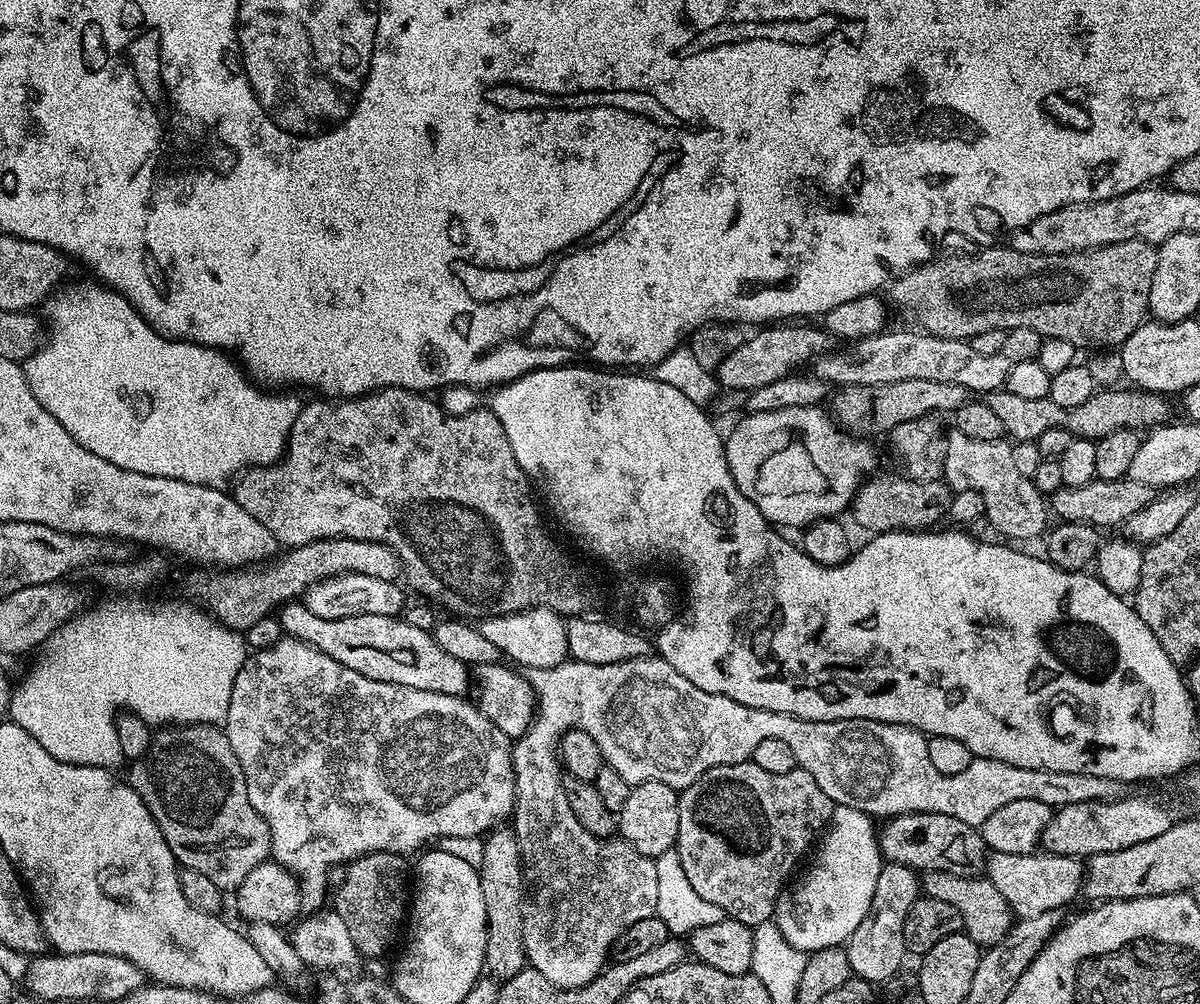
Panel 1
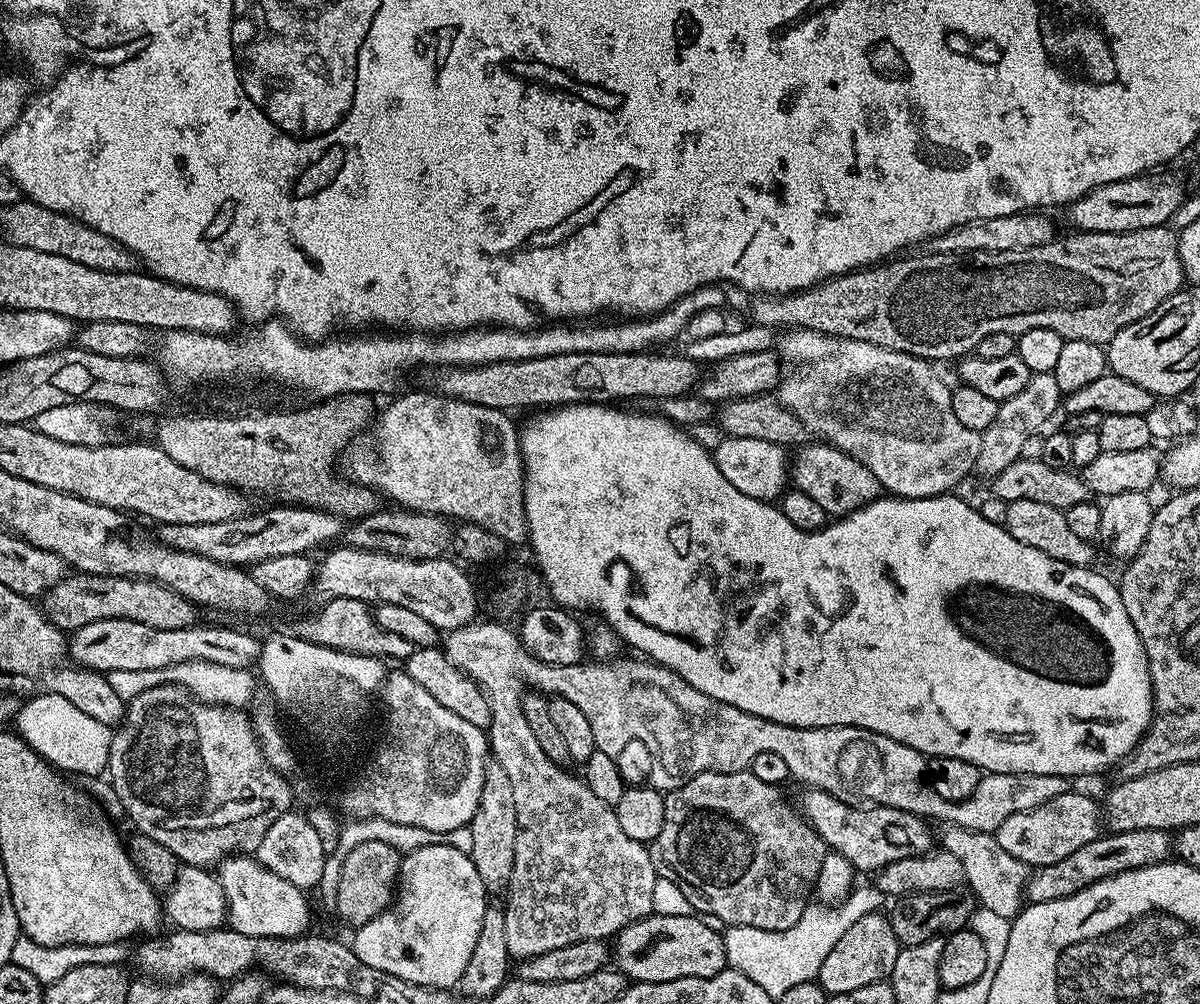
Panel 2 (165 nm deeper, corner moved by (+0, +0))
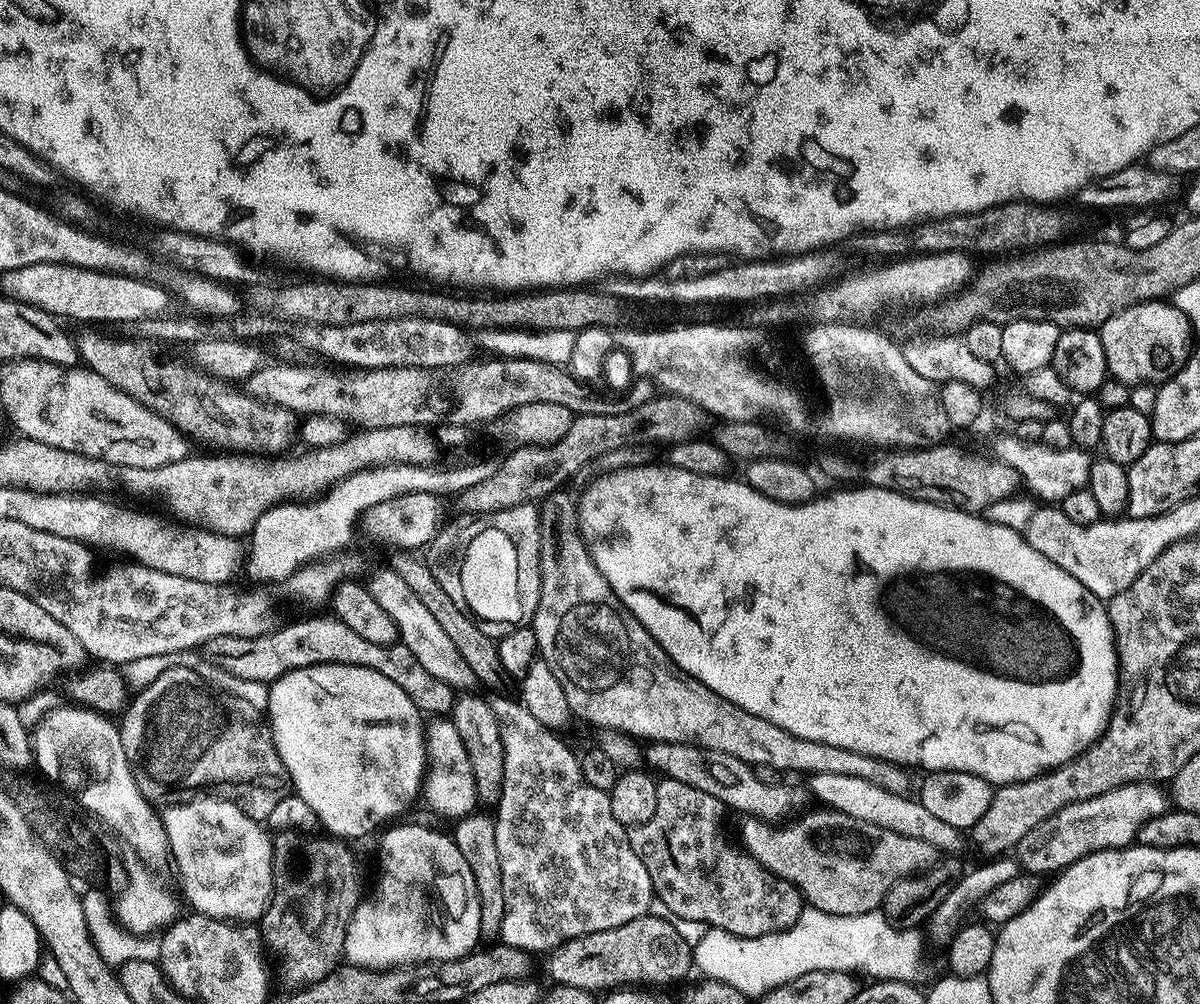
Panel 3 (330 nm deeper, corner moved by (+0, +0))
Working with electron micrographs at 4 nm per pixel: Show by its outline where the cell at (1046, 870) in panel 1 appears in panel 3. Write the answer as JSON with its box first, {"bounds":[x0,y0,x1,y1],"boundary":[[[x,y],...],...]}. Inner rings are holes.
{"bounds":[807,773,965,854],"boundary":[[[811,773],[807,777],[808,788],[821,800],[821,805],[836,812],[846,814],[864,824],[878,826],[882,830],[894,830],[894,834],[906,834],[906,838],[918,838],[922,842],[930,842],[937,853],[960,854],[964,848],[965,833],[959,828],[948,825],[930,814],[926,806],[922,806],[919,799],[908,794],[894,794],[866,778],[858,778],[850,774],[818,774]]]}

